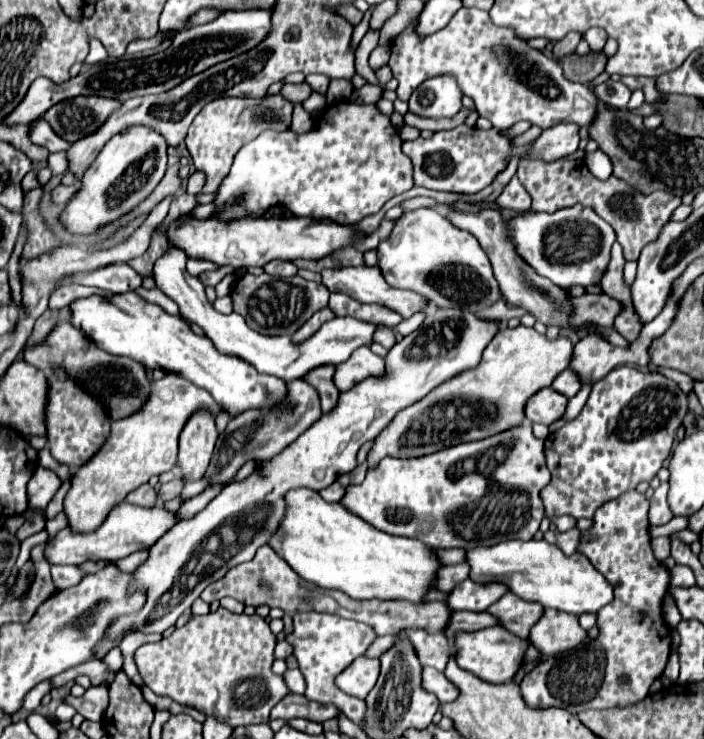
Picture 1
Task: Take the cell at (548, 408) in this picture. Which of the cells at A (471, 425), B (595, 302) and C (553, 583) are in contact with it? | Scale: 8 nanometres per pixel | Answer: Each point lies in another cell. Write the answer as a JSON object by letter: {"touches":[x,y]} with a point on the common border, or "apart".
{"A":{"touches":[530,397]},"B":"apart","C":"apart"}

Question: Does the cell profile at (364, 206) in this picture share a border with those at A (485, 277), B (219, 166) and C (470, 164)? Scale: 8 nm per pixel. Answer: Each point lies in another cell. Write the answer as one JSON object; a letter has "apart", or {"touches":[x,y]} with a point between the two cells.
{"A":"apart","B":{"touches":[245,145]},"C":{"touches":[411,161]}}

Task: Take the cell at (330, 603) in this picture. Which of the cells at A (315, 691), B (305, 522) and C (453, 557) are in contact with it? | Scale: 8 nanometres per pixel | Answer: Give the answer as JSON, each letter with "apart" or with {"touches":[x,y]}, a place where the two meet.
{"A":{"touches":[339,617]},"B":{"touches":[334,588]},"C":"apart"}

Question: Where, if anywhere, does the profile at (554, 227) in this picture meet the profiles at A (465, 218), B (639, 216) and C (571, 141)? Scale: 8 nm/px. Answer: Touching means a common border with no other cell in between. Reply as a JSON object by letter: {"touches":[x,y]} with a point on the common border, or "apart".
{"A":{"touches":[526,263]},"B":{"touches":[586,206]},"C":"apart"}

